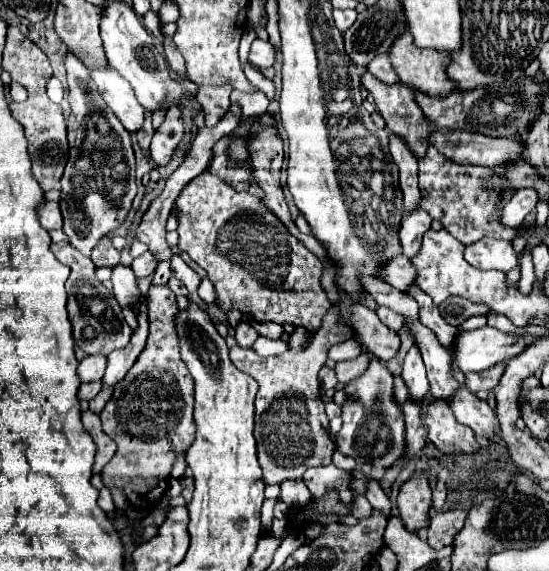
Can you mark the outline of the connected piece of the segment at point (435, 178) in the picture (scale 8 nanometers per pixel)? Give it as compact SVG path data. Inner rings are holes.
M428 148L426 156L420 160L420 206L434 220L440 220L444 228L462 244L472 244L484 236L512 242L518 236L518 228L508 228L500 222L502 208L498 208L498 202L506 188L508 182L496 168L490 170L482 166L460 166L434 148Z

